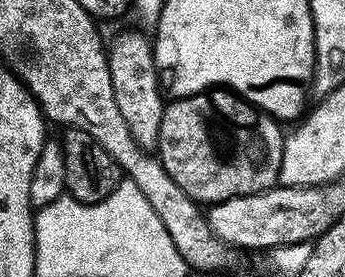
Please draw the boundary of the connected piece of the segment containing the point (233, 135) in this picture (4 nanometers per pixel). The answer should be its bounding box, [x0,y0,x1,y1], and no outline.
[156,88,284,204]

